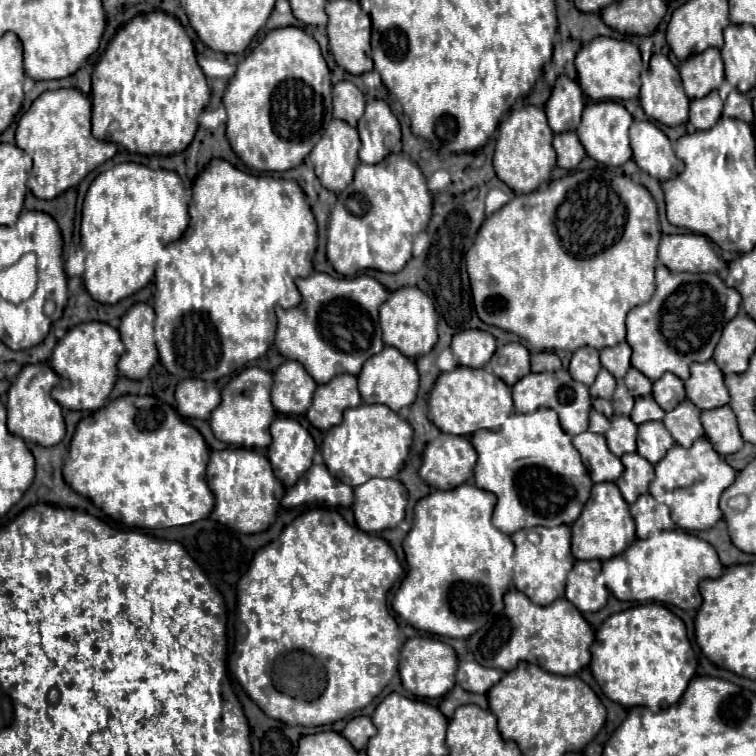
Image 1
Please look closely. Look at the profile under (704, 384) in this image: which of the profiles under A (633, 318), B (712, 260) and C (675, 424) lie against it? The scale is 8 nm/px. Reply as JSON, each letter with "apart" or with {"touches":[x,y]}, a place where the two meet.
{"A":{"touches":[694,362]},"B":"apart","C":{"touches":[694,403]}}

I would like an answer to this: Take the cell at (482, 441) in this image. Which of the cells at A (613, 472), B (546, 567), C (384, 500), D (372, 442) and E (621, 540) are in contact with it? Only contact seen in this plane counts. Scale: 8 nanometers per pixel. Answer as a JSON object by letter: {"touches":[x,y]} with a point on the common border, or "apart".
{"A":{"touches":[581,460]},"B":{"touches":[551,526]},"C":"apart","D":"apart","E":{"touches":[583,506]}}

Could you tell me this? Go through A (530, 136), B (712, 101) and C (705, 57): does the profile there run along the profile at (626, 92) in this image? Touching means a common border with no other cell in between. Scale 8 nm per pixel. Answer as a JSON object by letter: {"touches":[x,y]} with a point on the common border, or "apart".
{"A":"apart","B":"apart","C":"apart"}

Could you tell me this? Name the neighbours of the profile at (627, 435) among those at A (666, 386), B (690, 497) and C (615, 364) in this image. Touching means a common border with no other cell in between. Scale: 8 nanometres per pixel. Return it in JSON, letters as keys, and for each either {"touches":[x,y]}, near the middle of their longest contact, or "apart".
{"A":"apart","B":"apart","C":"apart"}

